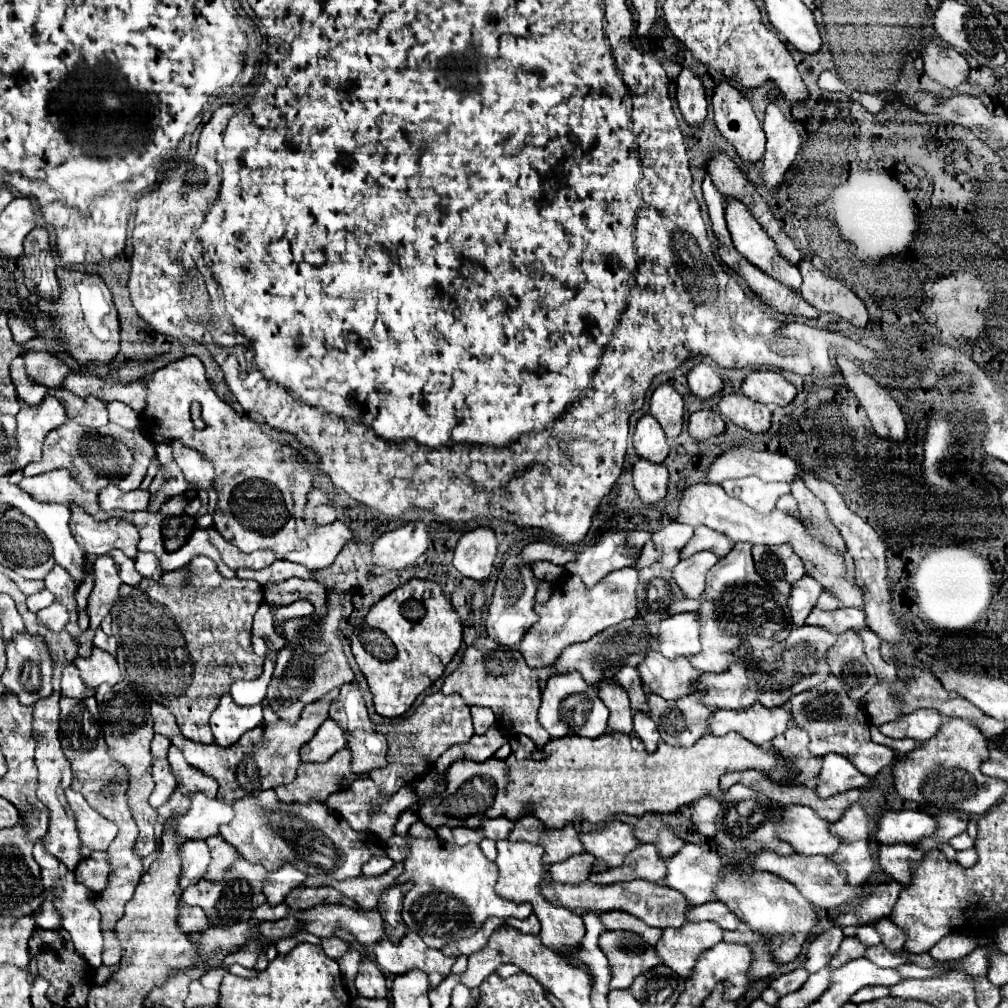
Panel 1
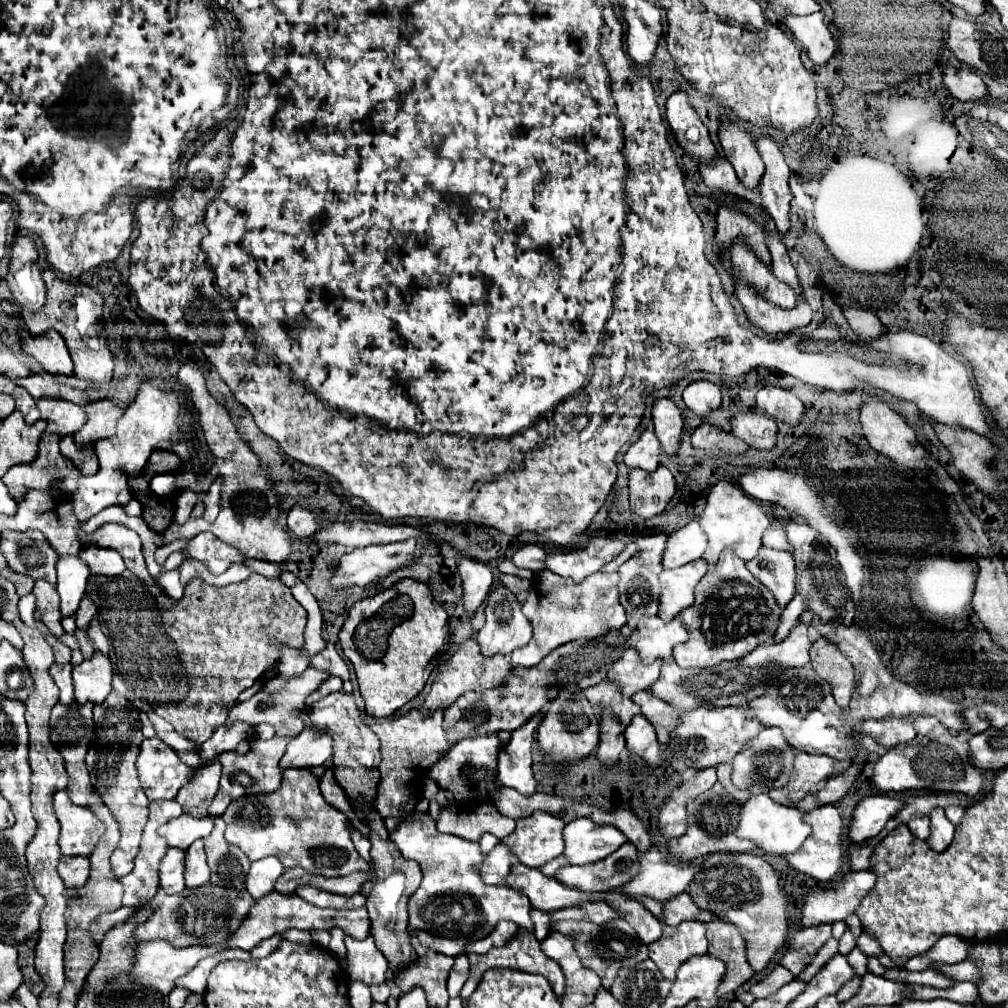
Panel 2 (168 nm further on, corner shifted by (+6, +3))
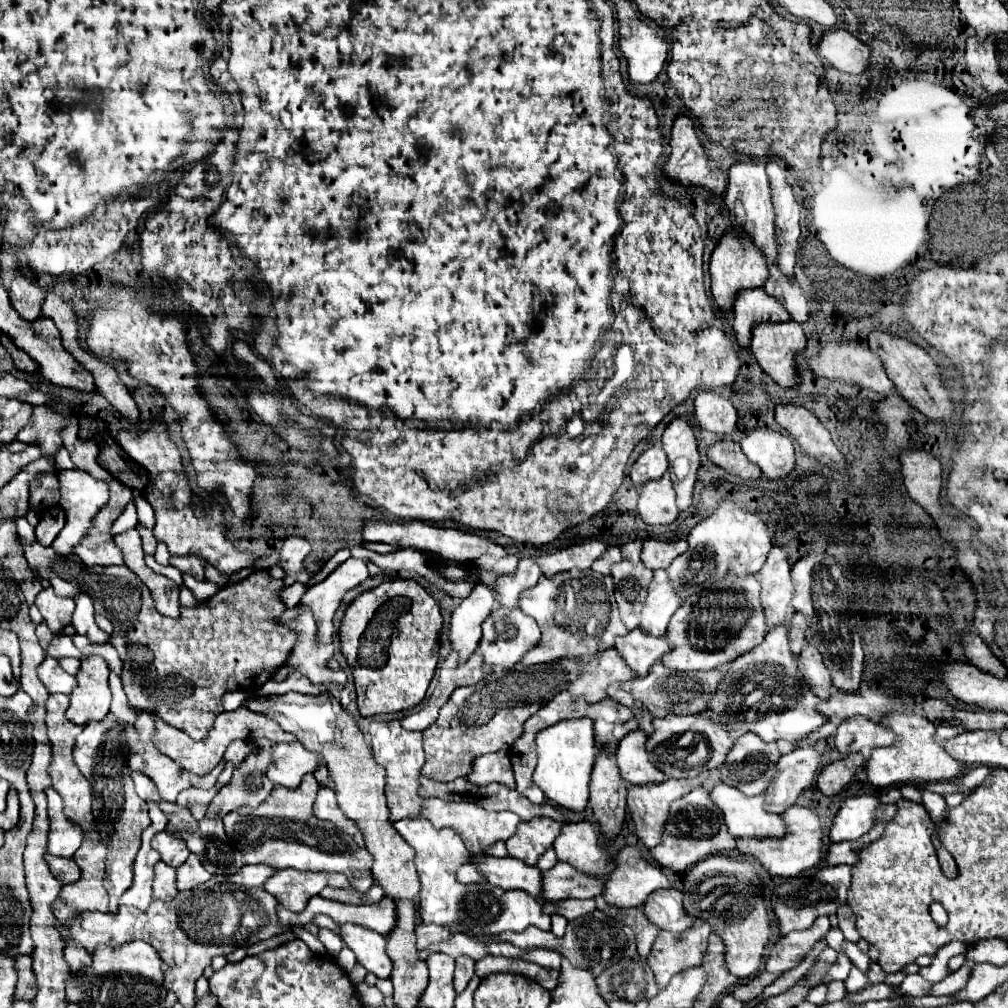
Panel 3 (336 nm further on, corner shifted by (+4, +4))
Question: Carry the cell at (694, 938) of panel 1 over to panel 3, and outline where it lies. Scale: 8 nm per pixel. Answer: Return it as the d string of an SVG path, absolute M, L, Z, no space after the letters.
M708 922L694 924L692 928L680 934L660 930L648 956L648 964L654 970L660 988L666 988L674 974L702 964L708 946L708 934L710 934Z

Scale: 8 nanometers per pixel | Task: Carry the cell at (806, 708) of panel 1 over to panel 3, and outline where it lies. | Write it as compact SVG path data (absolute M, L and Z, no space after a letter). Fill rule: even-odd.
M780 624L772 628L760 646L728 664L728 674L710 702L710 718L724 724L734 734L756 732L764 742L798 742L806 734L816 732L828 722L828 718L818 714L816 706L822 700L808 688L808 682L800 676L796 662L798 658L788 646L788 626ZM750 688L754 690L750 692Z

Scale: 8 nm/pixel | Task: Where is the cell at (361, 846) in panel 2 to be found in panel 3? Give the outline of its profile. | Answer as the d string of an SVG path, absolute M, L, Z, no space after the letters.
M320 788L320 790L318 790L318 798L316 798L316 802L314 802L314 814L316 814L320 820L332 822L334 826L338 826L338 828L344 830L346 834L350 834L358 846L364 846L360 828L356 826L354 820L348 820L348 816L344 816L344 812L340 812L340 808L338 808L338 804L336 804L336 794L334 794L332 788Z

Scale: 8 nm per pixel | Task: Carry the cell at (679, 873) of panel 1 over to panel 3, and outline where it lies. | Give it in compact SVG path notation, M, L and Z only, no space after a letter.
M626 846L616 854L616 868L610 874L604 898L618 908L644 906L650 892L672 886L664 870L642 858L636 846Z

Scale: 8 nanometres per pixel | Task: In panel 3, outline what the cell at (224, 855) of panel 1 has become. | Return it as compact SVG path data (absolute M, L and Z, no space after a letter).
M190 854L188 860L176 868L176 872L178 872L178 880L176 880L178 890L192 890L198 884L204 884L206 880L210 880L210 876L212 876L202 866L202 862L200 862L200 858L196 854Z

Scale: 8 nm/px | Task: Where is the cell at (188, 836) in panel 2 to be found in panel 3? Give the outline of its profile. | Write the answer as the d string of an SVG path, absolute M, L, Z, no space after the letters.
M162 830L152 838L152 848L158 850L162 860L166 864L172 864L174 868L182 864L190 854L184 840L180 838L180 832L168 832L168 830Z

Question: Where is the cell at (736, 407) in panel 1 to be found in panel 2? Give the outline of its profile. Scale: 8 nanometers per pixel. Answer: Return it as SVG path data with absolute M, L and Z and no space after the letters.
M740 413L732 419L732 433L746 441L750 447L760 451L770 451L776 445L778 427L776 421L766 413Z

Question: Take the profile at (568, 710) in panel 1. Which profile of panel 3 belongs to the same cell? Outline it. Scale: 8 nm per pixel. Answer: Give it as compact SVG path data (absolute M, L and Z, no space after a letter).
M572 718L560 720L560 724L552 724L536 734L538 746L538 766L534 770L534 782L542 788L548 800L582 812L588 804L588 782L590 772L596 758L596 742L594 742L594 728L590 718Z

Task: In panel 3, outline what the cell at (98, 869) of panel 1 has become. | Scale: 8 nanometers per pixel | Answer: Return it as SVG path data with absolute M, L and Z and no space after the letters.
M46 856L46 862L52 870L52 874L62 882L62 884L70 884L76 882L80 878L80 868L72 858L62 858L62 856Z

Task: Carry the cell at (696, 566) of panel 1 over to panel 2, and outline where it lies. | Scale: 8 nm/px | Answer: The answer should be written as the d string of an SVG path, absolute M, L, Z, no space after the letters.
M702 559L686 563L678 569L664 569L660 573L660 607L658 617L662 621L672 621L684 607L694 601L694 587L704 577L708 565Z

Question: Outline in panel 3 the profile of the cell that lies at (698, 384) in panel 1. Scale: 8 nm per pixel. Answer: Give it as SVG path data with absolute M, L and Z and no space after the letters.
M698 392L694 398L694 416L704 430L728 436L738 430L736 408L730 400L716 392Z

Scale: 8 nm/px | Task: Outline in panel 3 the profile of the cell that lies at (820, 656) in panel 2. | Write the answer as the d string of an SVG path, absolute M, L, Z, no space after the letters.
M806 644L798 658L798 668L802 676L808 680L810 688L822 698L828 700L832 688L832 676L828 676L828 668L824 668L824 656L816 650L814 644Z

